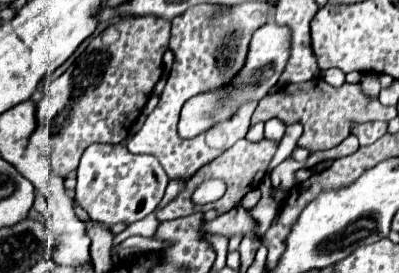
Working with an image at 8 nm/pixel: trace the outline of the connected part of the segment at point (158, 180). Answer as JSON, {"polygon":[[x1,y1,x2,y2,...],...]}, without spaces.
{"polygon":[[94,144,82,154,74,200,96,222,108,226,124,222,126,226,130,226,158,208,160,200,164,198,166,186,168,186,168,176,162,170,158,158,130,154,124,144,118,146]]}

